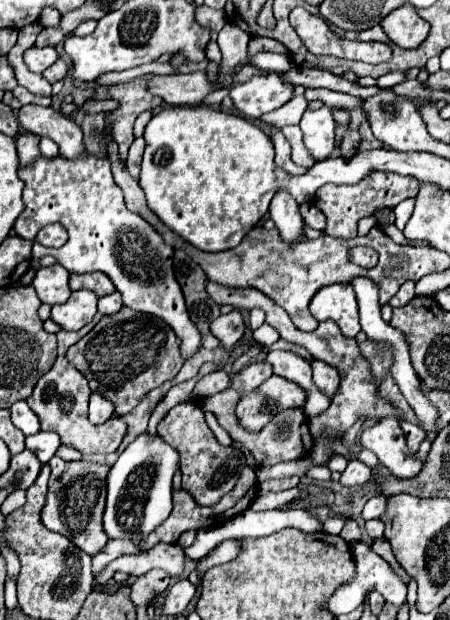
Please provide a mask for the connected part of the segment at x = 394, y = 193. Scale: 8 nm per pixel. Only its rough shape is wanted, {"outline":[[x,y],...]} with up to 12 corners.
{"outline":[[373,171],[325,185],[313,203],[327,235],[353,239],[357,221],[415,197],[413,177]]}

